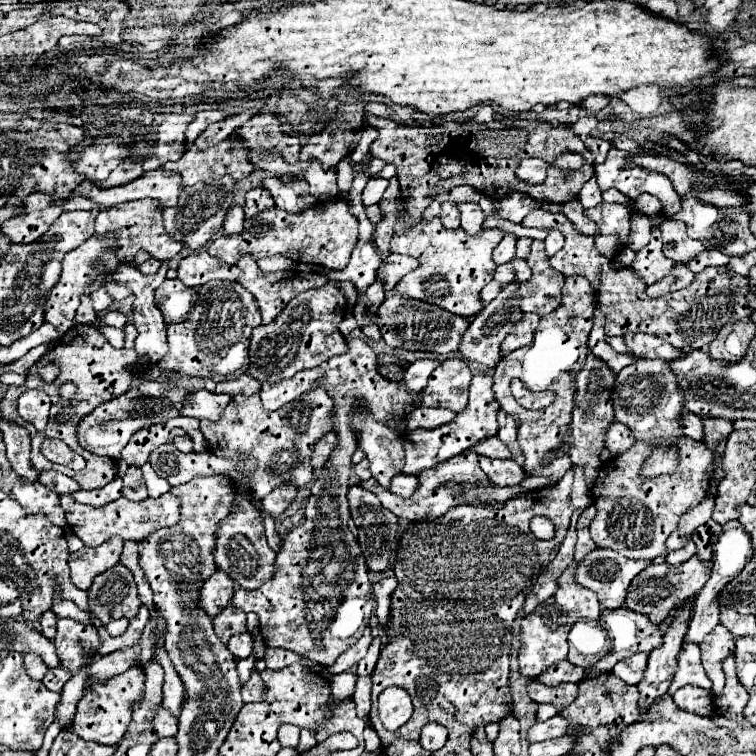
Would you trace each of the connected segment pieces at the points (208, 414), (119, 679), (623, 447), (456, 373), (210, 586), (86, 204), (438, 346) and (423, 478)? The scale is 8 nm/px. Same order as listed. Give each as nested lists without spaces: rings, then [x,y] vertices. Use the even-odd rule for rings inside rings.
[[[200,389],[190,395],[190,399],[184,403],[180,415],[184,417],[196,417],[196,419],[218,419],[228,405],[230,395],[216,395],[206,389]]]
[[[130,667],[124,675],[116,675],[106,683],[92,685],[78,703],[72,731],[78,733],[78,737],[82,739],[96,741],[100,745],[118,745],[132,719],[132,705],[142,697],[142,687],[144,687],[144,671],[140,667]]]
[[[614,423],[614,425],[610,425],[610,431],[606,431],[606,449],[610,451],[612,457],[626,453],[634,443],[636,443],[636,439],[634,439],[632,431],[622,423]]]
[[[446,359],[428,379],[422,405],[460,413],[468,405],[470,381],[472,371],[464,359]]]
[[[216,571],[202,587],[202,607],[206,607],[206,613],[210,617],[216,617],[234,595],[234,581],[224,571]]]
[[[74,197],[74,199],[69,199],[64,203],[63,210],[64,211],[72,211],[72,210],[92,210],[93,208],[98,207],[98,205],[94,205],[90,199],[82,199],[82,197]]]
[[[400,295],[386,297],[384,303],[378,307],[378,327],[380,327],[382,339],[392,349],[452,353],[458,349],[460,337],[468,329],[468,325],[470,323],[464,317],[458,317],[436,305],[428,305],[416,299],[404,299]]]
[[[466,449],[466,451],[462,451],[460,455],[438,463],[438,467],[426,469],[422,475],[419,475],[418,481],[418,489],[413,493],[410,499],[404,499],[404,497],[390,493],[390,491],[384,489],[382,485],[378,485],[376,479],[360,481],[360,487],[368,489],[368,491],[374,491],[374,495],[380,499],[380,503],[382,503],[384,509],[392,511],[396,517],[406,519],[406,521],[410,521],[410,523],[434,521],[434,519],[442,517],[444,513],[448,513],[452,507],[464,505],[466,501],[464,501],[462,495],[464,495],[468,489],[472,489],[472,487],[478,487],[478,485],[494,487],[494,483],[492,483],[490,479],[486,479],[484,471],[480,469],[480,465],[478,465],[478,455],[476,455],[472,449]]]

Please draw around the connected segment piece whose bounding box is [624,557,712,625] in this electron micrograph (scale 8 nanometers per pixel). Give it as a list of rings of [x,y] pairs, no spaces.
[[[692,557],[690,561],[682,563],[680,567],[674,567],[674,565],[668,565],[668,563],[652,563],[650,567],[640,571],[632,579],[624,605],[630,611],[646,615],[654,625],[660,625],[674,607],[678,607],[684,599],[696,595],[704,587],[704,583],[710,575],[710,567],[712,567],[712,563],[704,565],[704,561],[700,561],[698,557]]]

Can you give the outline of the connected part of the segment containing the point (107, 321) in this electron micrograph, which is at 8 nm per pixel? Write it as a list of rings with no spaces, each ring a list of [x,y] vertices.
[[[110,311],[106,315],[100,315],[98,321],[102,325],[110,325],[110,327],[116,327],[116,329],[124,329],[128,325],[128,317],[124,313],[120,313],[120,311]]]

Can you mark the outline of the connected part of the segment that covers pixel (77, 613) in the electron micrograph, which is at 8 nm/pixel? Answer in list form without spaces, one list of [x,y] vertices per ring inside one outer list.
[[[54,599],[54,605],[52,605],[52,611],[58,615],[58,617],[68,617],[68,619],[74,619],[74,621],[80,621],[80,623],[90,623],[88,615],[82,613],[74,603],[70,601],[62,601],[62,599]]]

